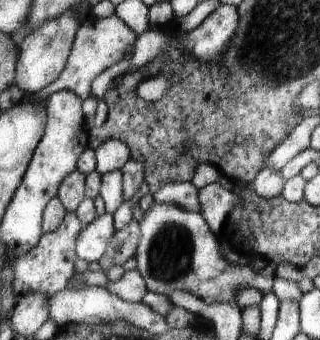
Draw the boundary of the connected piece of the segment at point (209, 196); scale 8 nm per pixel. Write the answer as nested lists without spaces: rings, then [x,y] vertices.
[[[217,182],[199,189],[199,203],[209,229],[221,236],[228,225],[230,211],[237,205],[240,197],[235,192],[227,191]]]

